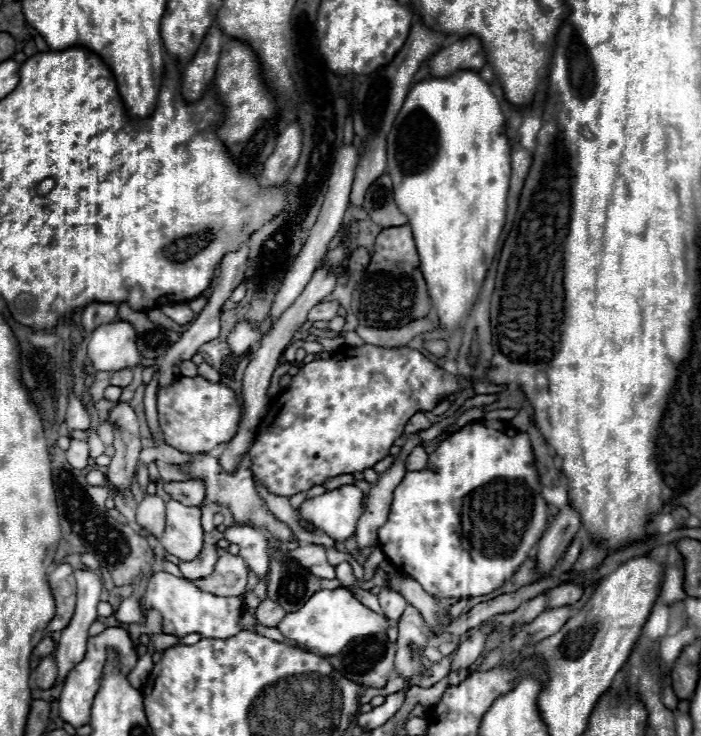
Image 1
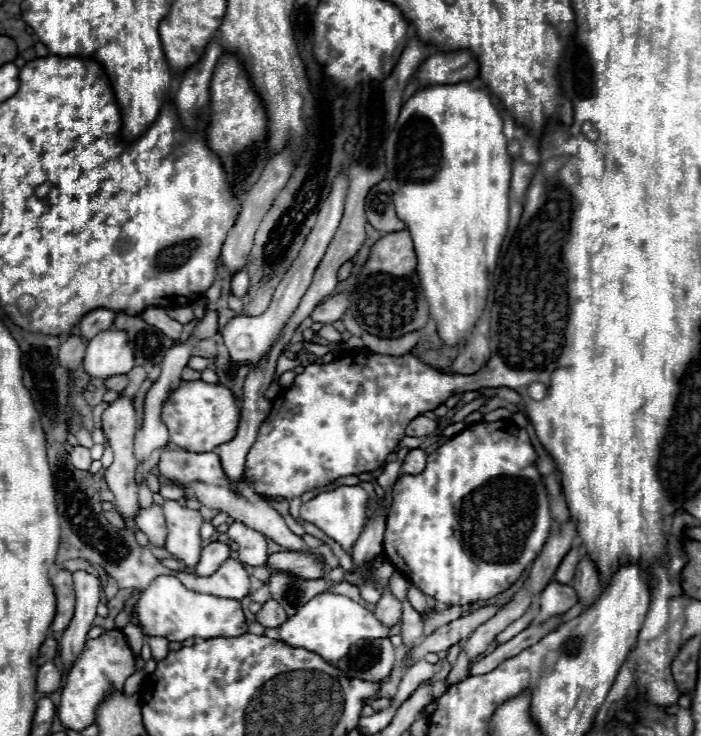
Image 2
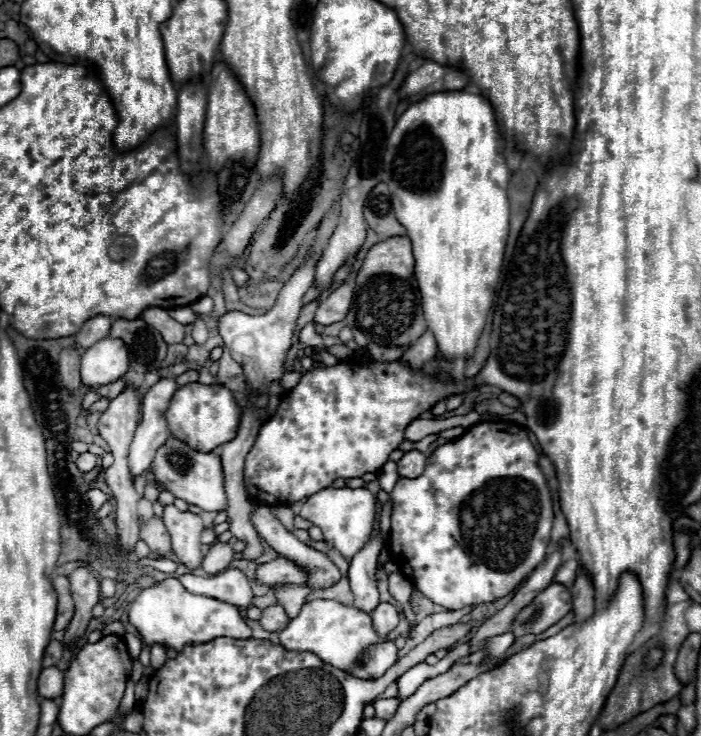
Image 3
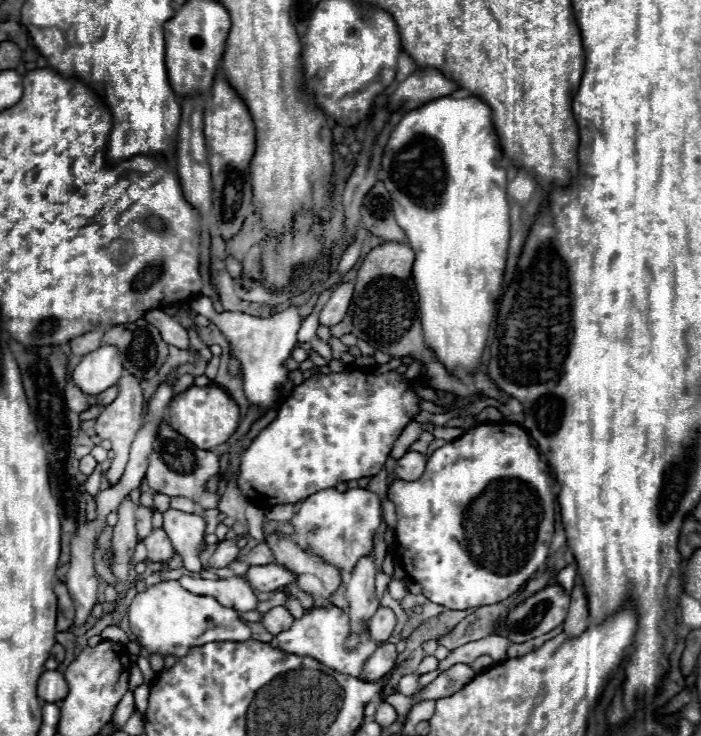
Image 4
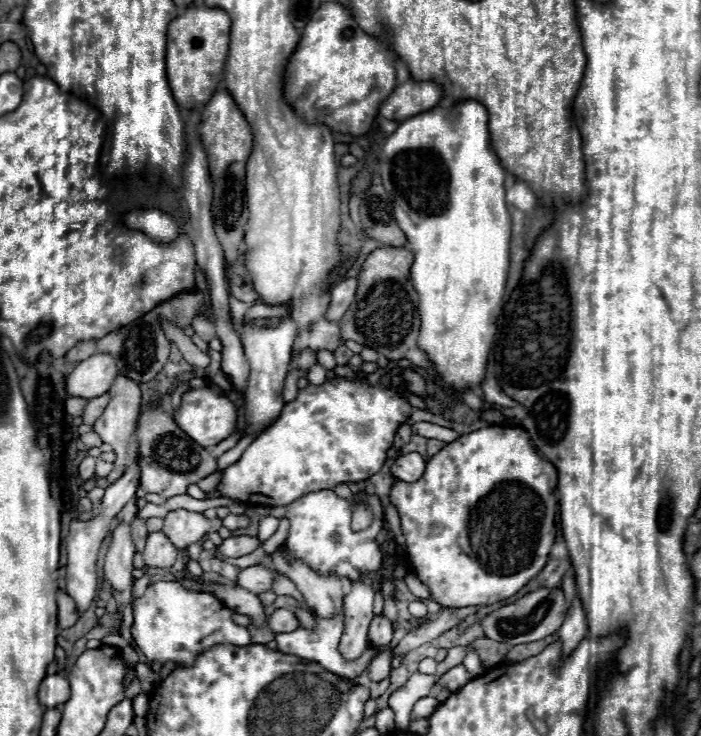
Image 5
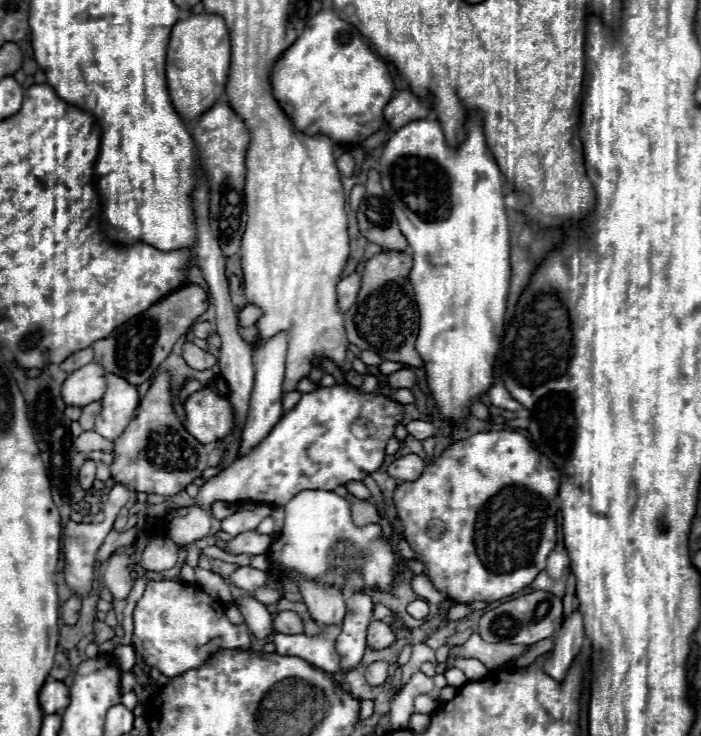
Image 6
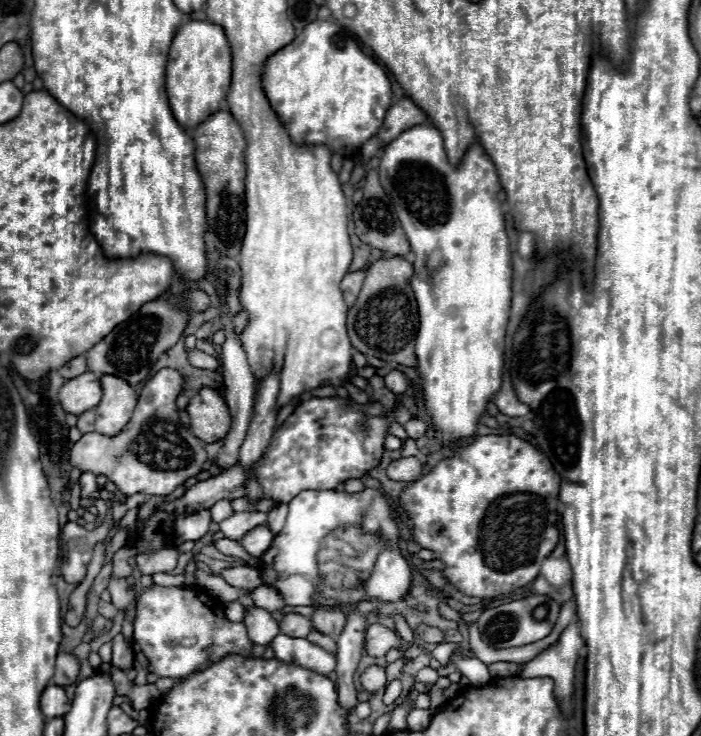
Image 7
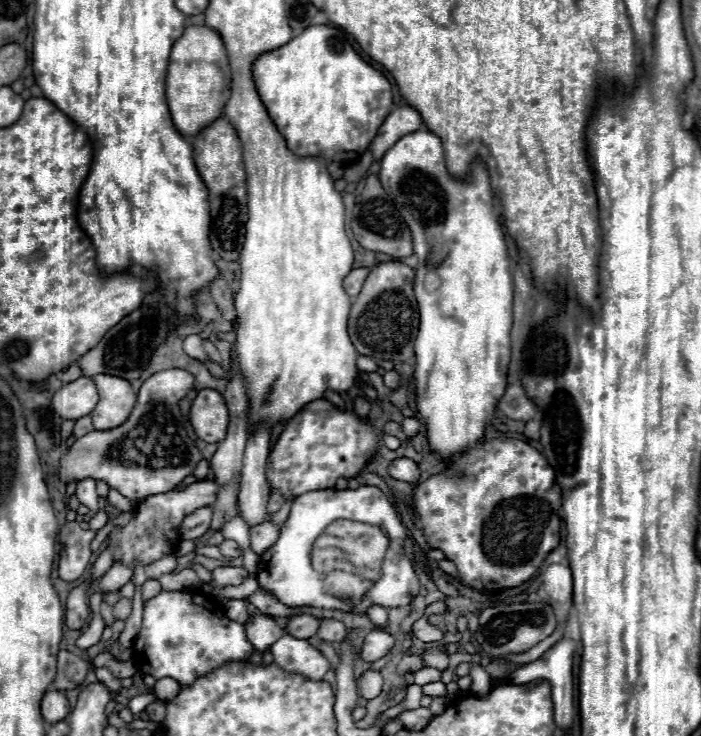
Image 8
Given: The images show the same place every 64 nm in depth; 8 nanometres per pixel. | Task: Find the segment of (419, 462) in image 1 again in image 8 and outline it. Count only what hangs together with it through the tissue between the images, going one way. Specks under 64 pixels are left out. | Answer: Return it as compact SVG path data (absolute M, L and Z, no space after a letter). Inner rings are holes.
M398 458L388 466L388 474L394 480L402 480L402 482L416 482L420 478L420 468L414 460L410 458Z

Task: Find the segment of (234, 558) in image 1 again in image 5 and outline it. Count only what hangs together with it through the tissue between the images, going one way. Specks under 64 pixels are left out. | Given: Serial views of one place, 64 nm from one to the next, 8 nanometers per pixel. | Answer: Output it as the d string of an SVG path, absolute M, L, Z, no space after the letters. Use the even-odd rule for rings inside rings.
M182 578L180 584L188 590L194 590L194 592L214 594L224 606L232 608L234 612L252 616L252 624L256 624L256 626L266 624L266 616L264 616L262 602L258 600L258 596L254 592L248 592L246 588L238 586L238 584L204 584L204 582L186 580L186 578Z

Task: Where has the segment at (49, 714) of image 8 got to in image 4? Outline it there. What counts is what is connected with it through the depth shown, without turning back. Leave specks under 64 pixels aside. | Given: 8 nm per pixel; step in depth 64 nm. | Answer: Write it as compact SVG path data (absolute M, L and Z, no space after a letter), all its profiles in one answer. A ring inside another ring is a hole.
M46 670L38 680L38 696L44 702L58 702L64 700L68 694L68 686L64 676L58 670Z

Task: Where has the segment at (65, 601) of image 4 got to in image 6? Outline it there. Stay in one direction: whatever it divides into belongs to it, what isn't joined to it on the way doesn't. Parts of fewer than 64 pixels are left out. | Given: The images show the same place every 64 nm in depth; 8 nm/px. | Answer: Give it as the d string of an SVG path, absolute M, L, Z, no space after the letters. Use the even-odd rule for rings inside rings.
M70 596L66 602L60 604L60 620L66 626L74 626L78 622L78 612L80 612L80 598L78 596Z

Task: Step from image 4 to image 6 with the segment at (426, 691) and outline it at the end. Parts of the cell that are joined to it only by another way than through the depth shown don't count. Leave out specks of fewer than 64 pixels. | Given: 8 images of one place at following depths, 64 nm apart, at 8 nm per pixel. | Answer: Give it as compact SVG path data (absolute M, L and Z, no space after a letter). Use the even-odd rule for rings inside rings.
M450 668L450 670L446 670L446 682L448 682L448 686L454 686L454 688L460 688L460 686L464 686L468 680L466 680L466 676L464 676L464 672L462 670L458 670L458 668Z

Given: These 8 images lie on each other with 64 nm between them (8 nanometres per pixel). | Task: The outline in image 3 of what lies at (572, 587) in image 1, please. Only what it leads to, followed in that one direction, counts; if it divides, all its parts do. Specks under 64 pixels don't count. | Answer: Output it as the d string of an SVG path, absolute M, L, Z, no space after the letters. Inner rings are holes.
M552 582L528 608L520 612L520 616L512 624L514 636L524 634L540 634L560 618L564 618L572 610L572 594L570 588Z

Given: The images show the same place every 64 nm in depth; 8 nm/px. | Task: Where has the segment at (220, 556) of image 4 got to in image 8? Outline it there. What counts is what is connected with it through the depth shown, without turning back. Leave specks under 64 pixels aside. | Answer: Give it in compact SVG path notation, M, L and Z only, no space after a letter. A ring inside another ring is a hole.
M262 522L258 526L252 526L250 528L250 550L256 554L268 550L278 540L280 528L282 526L276 526L272 522Z

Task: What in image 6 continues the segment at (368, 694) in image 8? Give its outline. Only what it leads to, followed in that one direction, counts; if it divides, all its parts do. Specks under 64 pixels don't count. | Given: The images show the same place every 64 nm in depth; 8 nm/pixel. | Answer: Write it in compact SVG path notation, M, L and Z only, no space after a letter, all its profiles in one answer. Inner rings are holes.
M378 660L378 662L374 662L374 664L368 666L368 670L366 670L366 680L368 680L372 686L384 684L386 678L388 678L388 662Z

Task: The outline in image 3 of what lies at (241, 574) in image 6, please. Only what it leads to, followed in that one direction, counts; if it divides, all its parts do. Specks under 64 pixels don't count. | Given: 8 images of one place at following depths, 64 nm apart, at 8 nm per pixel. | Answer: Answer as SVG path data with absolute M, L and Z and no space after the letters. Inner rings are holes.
M278 556L278 558L258 566L256 580L260 584L266 584L266 586L274 586L274 584L304 584L308 580L308 572L302 566L298 566L296 562L292 562L290 558Z

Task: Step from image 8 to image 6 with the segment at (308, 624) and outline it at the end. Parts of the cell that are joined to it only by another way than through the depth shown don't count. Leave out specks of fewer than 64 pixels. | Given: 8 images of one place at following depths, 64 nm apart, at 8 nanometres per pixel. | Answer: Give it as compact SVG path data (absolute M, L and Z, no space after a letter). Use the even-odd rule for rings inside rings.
M290 610L278 612L274 616L272 626L274 626L276 632L282 632L282 634L300 634L300 632L304 632L302 618L296 612L290 612Z

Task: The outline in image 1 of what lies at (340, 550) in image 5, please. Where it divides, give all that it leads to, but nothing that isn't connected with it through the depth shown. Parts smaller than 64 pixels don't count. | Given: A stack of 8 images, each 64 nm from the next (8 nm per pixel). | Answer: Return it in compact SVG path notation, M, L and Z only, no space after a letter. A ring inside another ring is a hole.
M346 484L328 490L304 502L304 518L322 528L328 536L344 542L356 532L356 522L362 512L364 494L360 488Z

